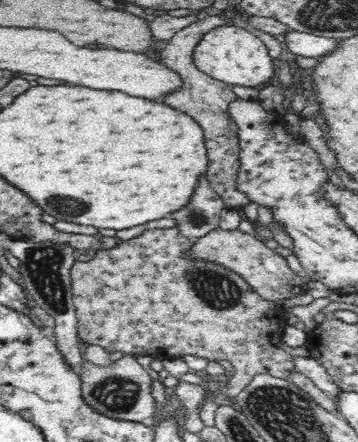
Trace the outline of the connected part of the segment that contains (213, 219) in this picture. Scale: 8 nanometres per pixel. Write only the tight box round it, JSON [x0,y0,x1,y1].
[166,176,226,240]

